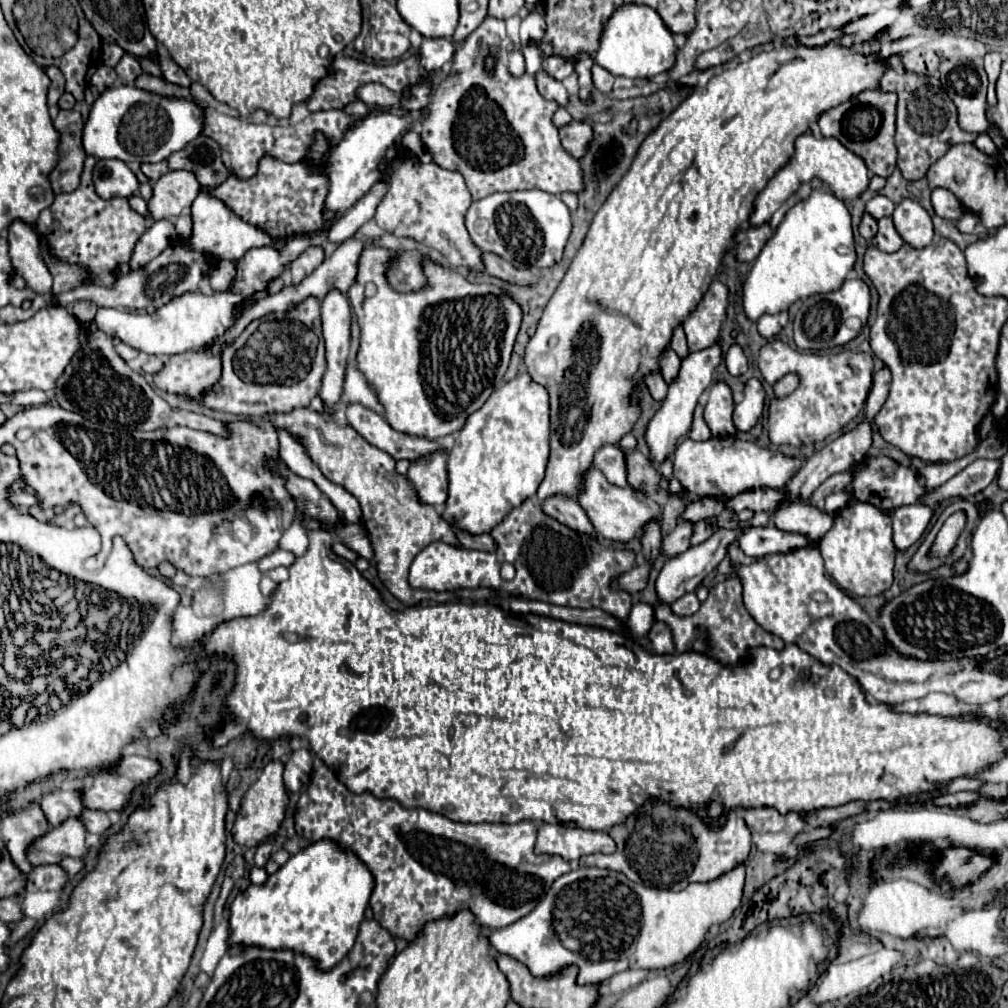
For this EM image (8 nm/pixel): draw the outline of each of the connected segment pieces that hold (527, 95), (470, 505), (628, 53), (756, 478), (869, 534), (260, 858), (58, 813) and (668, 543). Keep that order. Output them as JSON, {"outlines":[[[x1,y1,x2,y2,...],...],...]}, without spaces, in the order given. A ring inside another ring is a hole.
{"outlines":[[[485,17,463,41,421,121,423,147,433,157,433,163,459,171,465,177,473,201,497,191,519,189,541,189,553,195,561,195,563,191,579,193,583,189,583,171,577,159,563,149,559,131,551,123,551,115,559,105,543,99,535,87,535,79,527,73,517,79,501,61,491,75,483,69,483,53,499,49,503,39,505,21]],[[527,373,515,377,515,381,505,383,501,389,493,391,481,409,471,413,457,433,455,445,447,457,447,477,449,495,441,517,455,529,467,533,489,533,507,513,519,507,525,499,537,493,539,483,545,477,549,457,549,395,543,385,535,383]],[[623,5,619,7,611,21,607,21,601,37,599,51,595,53,595,63,611,71,613,75,623,75,631,79,651,79,659,73,669,71,675,65,675,41,673,33,665,27,659,13,647,5]],[[689,437,677,447,673,455,673,477,683,485,689,495,695,497,719,497,731,499,743,491,759,487,783,487,795,471,799,471,803,461,773,453,755,443,741,441,737,437,711,437,707,441,691,441]],[[851,501,835,513,835,525,821,537,819,551,825,561,827,573,837,585,855,595,879,595,893,583,895,545,891,533,891,519,887,513,871,503]],[[261,843,261,845,257,847,257,851,255,851,255,867,265,867,267,859,269,859,269,855,271,855,271,849,273,849,271,843]],[[77,781,77,791,75,789,61,789,45,795,41,799,41,809,47,815,47,821,51,827,63,825,69,817,81,817,83,813,83,791,81,791,81,781]],[[681,521,675,531,671,531,665,539,663,539,663,553,667,557,675,557,683,551,687,551,691,547,689,539,693,535,693,523,691,521]]]}

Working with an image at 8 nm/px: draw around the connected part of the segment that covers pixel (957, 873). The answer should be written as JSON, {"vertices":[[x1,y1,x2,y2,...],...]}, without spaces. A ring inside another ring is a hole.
{"vertices":[[953,847,943,853,939,865,935,867,935,877,939,881,949,877,951,885,963,887,963,885,979,879,981,873,987,871,991,865,993,865,993,857,979,855,965,847,959,847,959,849]]}

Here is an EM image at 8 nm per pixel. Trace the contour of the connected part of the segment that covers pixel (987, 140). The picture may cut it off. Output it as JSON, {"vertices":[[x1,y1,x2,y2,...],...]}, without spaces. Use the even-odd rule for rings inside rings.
{"vertices":[[979,133,979,135,975,137,973,145,975,145,979,151,987,153,987,155,997,155,997,145,995,145,993,139,989,137,989,133]]}

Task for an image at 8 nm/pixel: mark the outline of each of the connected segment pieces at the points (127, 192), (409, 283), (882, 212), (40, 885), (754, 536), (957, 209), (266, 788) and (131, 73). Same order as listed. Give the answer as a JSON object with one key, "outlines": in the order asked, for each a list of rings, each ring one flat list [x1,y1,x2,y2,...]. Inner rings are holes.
{"outlines":[[[101,159,93,169,95,191,103,199,131,197,139,189,139,181,129,165,121,159]],[[397,249,397,255,387,265,387,281,395,291,419,291,427,285,423,263,431,257,419,249]],[[875,195,873,199,869,199,867,201,867,213,871,213,875,219,879,219,879,217,889,217,891,213,893,213,893,209,895,209,895,205,893,205,893,201,891,199,887,199,885,195]],[[41,865,33,867,27,879,27,893,29,891,61,891,67,883,67,873,61,865]],[[775,525,747,527,739,535,739,545,749,557,765,557,771,553,787,553,791,549,807,547,807,537,801,533,781,531]],[[935,189,933,195,931,195,931,201,933,201,933,209,939,217,943,219,949,219,949,221,957,221,963,217,965,209,963,205,959,203,959,199,947,191,947,189]],[[271,761,261,771,261,777,251,785,251,789,243,797,243,805,239,809,239,817,233,827,233,839,245,847,257,847,257,843,261,843,263,839,267,839,269,835,279,831,279,827,285,819,287,805,289,805,289,795,283,785,283,763]],[[123,55,123,59,121,59,119,65,115,67,115,71,117,71,117,75,121,77,121,83,123,83,123,85,133,85,135,79,143,73,139,61,137,61,133,55]]]}

